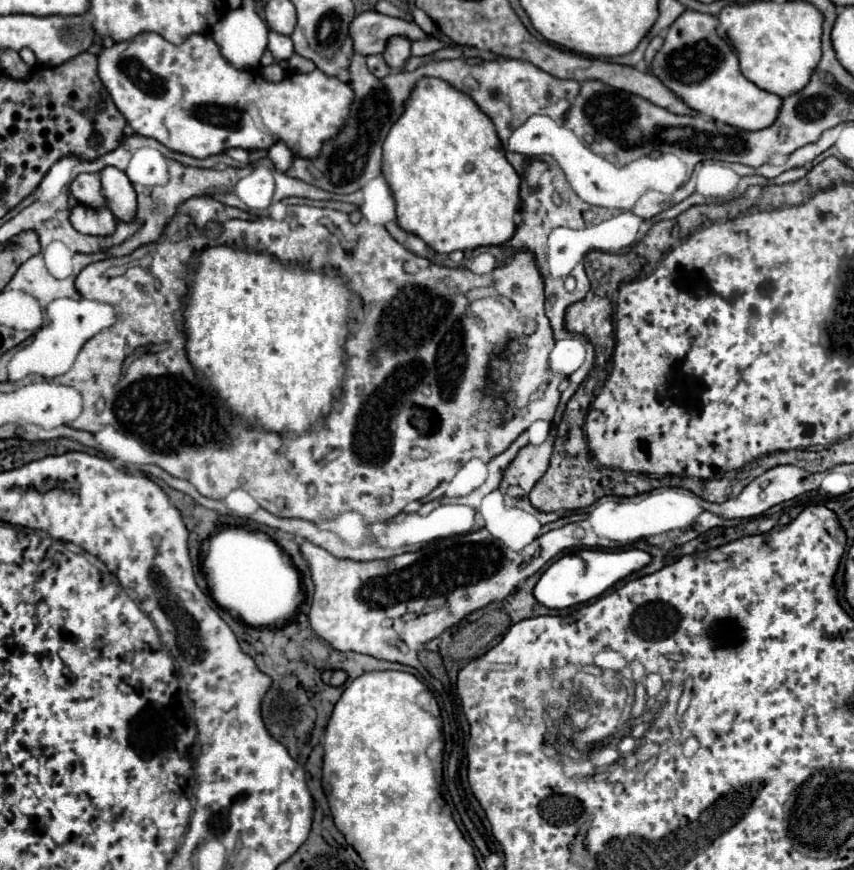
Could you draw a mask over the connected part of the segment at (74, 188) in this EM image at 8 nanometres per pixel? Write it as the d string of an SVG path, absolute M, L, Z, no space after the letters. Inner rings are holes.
M80 173L70 183L70 193L76 197L78 203L84 203L88 207L104 207L106 199L100 193L100 177L96 173Z

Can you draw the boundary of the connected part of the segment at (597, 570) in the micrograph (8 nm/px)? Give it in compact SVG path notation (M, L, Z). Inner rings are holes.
M628 549L628 551L578 551L570 555L562 555L558 561L554 561L538 579L534 585L534 597L540 605L550 609L566 609L578 603L586 603L594 597L600 597L606 589L610 589L620 579L628 577L630 573L646 567L652 561L650 553L640 549Z

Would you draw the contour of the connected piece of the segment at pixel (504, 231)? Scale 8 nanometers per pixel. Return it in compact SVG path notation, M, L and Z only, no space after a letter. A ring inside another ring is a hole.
M422 77L420 81L416 81L410 97L406 99L404 103L404 111L402 115L398 117L398 121L390 127L390 133L382 145L382 153L384 153L384 159L382 159L382 175L386 177L392 193L394 193L394 201L396 201L396 221L398 225L408 231L408 233L414 233L418 237L422 237L426 241L428 247L432 247L436 253L452 253L456 249L460 251L470 251L470 249L476 249L480 245L502 245L504 241L508 241L514 231L516 231L516 223L514 223L514 213L520 209L520 177L518 173L514 171L514 167L508 163L504 151L502 151L502 143L496 135L496 129L494 129L494 123L490 121L490 117L486 117L478 105L474 105L474 99L472 97L466 97L466 93L454 89L448 81L442 81L438 77Z

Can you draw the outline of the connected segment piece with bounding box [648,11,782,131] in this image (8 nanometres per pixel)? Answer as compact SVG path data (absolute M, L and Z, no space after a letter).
M684 11L682 17L670 25L664 45L656 53L648 71L658 77L690 109L706 117L718 119L744 131L758 131L772 125L778 117L782 99L774 93L758 89L740 73L736 53L724 39L716 35L716 25L718 19L714 15Z

